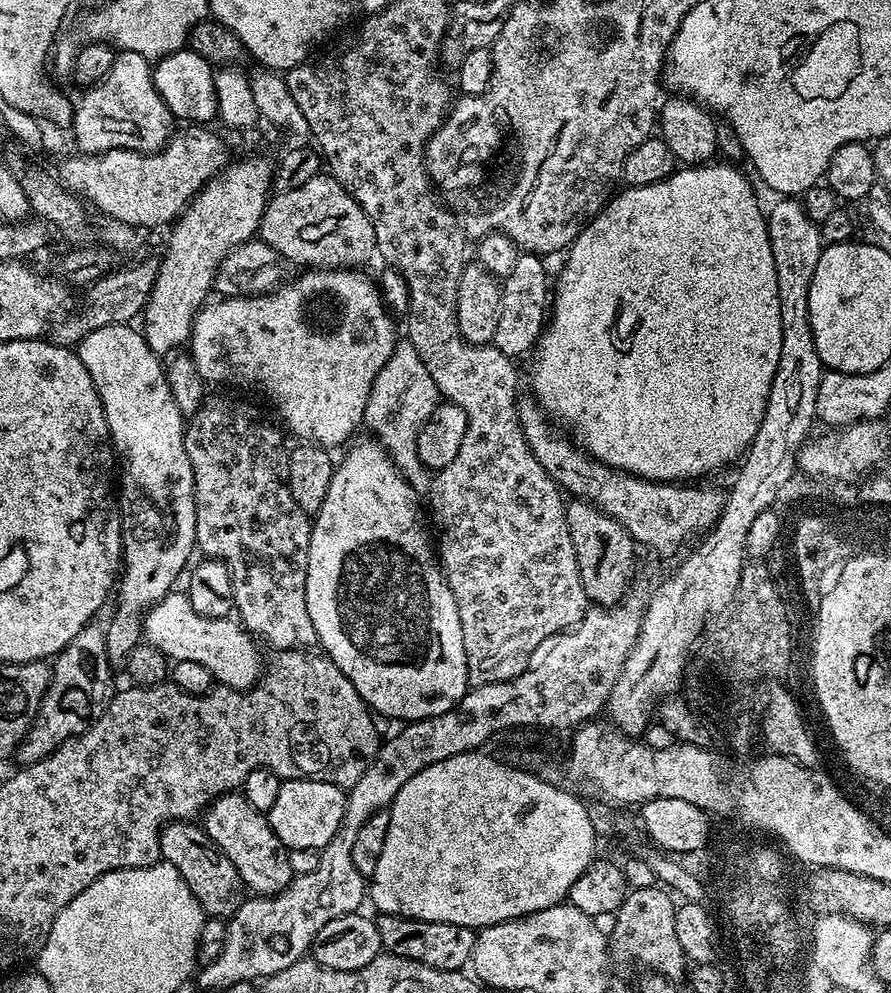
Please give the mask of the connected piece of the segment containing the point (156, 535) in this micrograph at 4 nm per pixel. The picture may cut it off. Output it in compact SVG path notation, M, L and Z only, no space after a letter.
M131 323L107 324L106 326L102 326L101 328L94 329L94 331L92 331L92 332L87 332L86 335L82 339L80 339L80 343L78 345L78 355L79 355L80 361L82 362L82 366L86 366L86 370L90 374L90 378L92 379L92 381L94 382L94 386L98 390L98 398L104 404L104 413L106 414L106 426L108 427L108 434L111 439L115 455L117 457L119 457L119 459L120 459L120 456L122 459L124 459L124 461L122 461L121 464L120 464L120 461L118 464L118 507L120 510L120 543L122 545L122 575L119 577L118 591L115 593L115 596L117 595L116 596L116 609L113 610L112 617L109 618L108 624L106 623L106 627L104 628L104 637L106 638L106 650L108 651L108 661L110 662L110 666L113 668L113 670L127 669L128 655L130 654L130 650L134 650L134 646L138 646L142 642L142 637L144 634L144 615L146 615L148 613L148 609L151 608L153 604L156 604L157 602L159 602L159 600L162 599L163 596L168 595L168 593L173 589L173 586L175 584L172 584L172 583L174 583L175 580L179 578L180 571L182 571L181 572L181 576L182 576L182 573L185 571L185 569L187 569L189 567L190 559L188 560L188 555L191 554L192 548L193 548L193 552L194 552L194 549L197 547L197 543L196 543L196 499L194 498L194 490L192 489L192 487L194 486L194 478L192 477L192 467L190 466L190 458L186 454L186 446L184 445L184 429L186 427L186 416L179 412L178 406L175 405L175 399L171 396L170 386L167 385L167 378L164 377L164 365L162 363L161 357L157 356L156 353L154 353L150 350L150 346L144 340L143 331L136 329L136 332L135 332L135 330L132 329L132 327L133 327L133 325Z

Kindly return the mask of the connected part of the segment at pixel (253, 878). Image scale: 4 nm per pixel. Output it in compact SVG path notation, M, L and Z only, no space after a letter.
M233 790L215 797L202 813L202 827L208 833L208 837L222 850L222 854L226 854L226 858L230 858L230 862L234 862L238 874L244 879L245 889L261 896L272 896L283 891L291 883L294 873L288 857L289 849L285 848L278 838L278 834L274 834L267 815L254 806L250 806L248 799L239 791Z

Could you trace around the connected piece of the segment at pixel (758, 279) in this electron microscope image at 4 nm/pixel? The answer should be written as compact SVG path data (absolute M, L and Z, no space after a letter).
M704 162L699 166L684 166L667 176L662 182L654 182L650 186L631 186L617 191L612 199L601 208L600 212L593 216L583 230L577 234L575 242L567 249L566 257L568 261L564 264L564 269L560 272L560 277L554 280L554 299L550 304L550 315L546 320L546 327L541 332L534 347L532 360L532 388L531 395L540 402L540 407L545 412L551 414L557 421L565 420L568 424L576 427L575 439L586 449L589 456L601 460L603 464L608 464L611 468L620 468L625 474L642 476L646 480L657 482L688 482L691 476L704 476L707 472L712 472L715 468L720 468L723 464L728 464L731 460L739 461L744 453L748 451L754 434L764 417L766 402L768 401L768 391L774 378L774 370L778 366L778 354L782 354L782 310L780 309L780 299L778 298L778 274L774 266L774 254L770 246L768 237L768 221L765 209L760 209L760 200L756 197L756 192L752 189L752 184L739 172L739 167L728 162Z

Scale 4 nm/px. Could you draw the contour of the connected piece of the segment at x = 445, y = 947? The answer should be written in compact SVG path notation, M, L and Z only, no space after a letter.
M389 914L377 915L375 922L380 935L380 947L387 955L417 960L443 972L459 972L469 967L476 941L476 932L471 928Z

